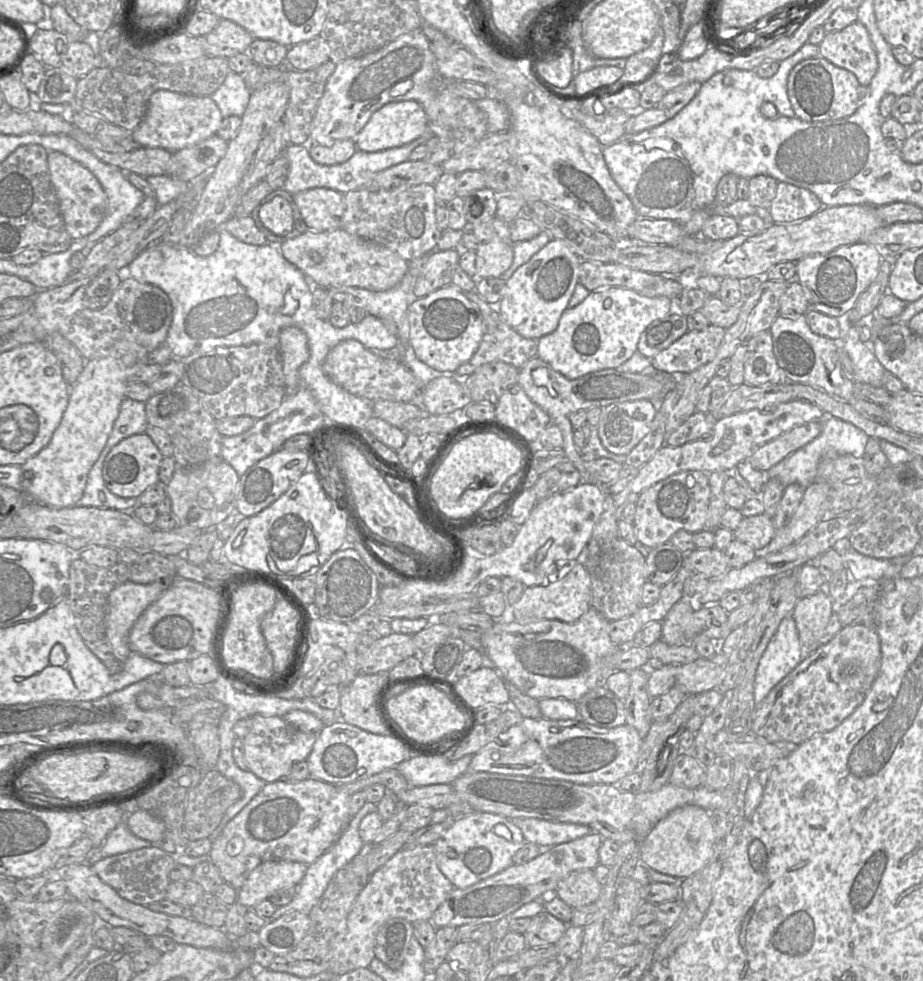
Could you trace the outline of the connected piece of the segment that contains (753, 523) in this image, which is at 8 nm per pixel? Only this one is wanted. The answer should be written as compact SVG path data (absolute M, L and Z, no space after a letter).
M761 514L743 517L738 527L733 531L733 535L734 539L758 551L770 544L776 532L772 517Z

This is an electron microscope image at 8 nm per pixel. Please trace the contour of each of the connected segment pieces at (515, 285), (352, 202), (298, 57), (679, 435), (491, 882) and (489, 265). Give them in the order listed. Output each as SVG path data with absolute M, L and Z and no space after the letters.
M552 239L506 281L504 294L497 305L501 319L525 338L538 340L552 333L579 283L581 262L563 241Z
M431 184L404 186L390 190L371 192L366 189L349 191L344 194L345 210L341 229L346 232L383 245L398 253L407 262L412 262L435 248L443 231L438 227L435 216L437 198Z
M318 36L310 41L288 47L284 65L285 69L307 71L330 61L328 41Z
M696 411L668 437L666 446L681 446L701 439L712 431L718 418L721 417Z
M592 831L590 834L570 842L555 845L527 863L517 865L512 864L503 871L469 887L454 888L450 895L433 913L430 922L436 929L449 926L461 927L469 924L495 923L499 919L506 917L529 902L538 901L538 903L542 904L544 903L543 901L554 899L558 897L555 893L555 889L569 874L578 870L593 870L599 865L598 850L603 839L604 838L599 833Z
M508 240L481 243L476 250L476 278L500 278L512 265L514 251Z

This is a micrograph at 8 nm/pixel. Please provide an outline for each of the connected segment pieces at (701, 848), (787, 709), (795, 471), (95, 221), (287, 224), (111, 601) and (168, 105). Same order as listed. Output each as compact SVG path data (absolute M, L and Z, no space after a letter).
M685 805L662 818L640 842L640 860L659 873L687 878L708 864L715 842L715 829L706 810L696 805Z
M863 624L843 627L831 640L805 657L756 705L751 731L770 742L792 742L800 745L816 735L835 729L865 700L878 676L881 660L880 639L874 627Z
M824 414L820 421L822 422L821 434L770 468L767 471L769 479L776 479L786 487L791 484L808 487L815 482L819 462L824 457L837 454L850 454L856 457L863 456L870 438L864 431L849 422L831 416L831 414Z
M48 152L48 169L50 181L70 237L76 240L93 233L103 220L107 208L107 195L100 182L81 163L61 152Z
M276 189L266 196L251 216L268 242L283 243L309 230L293 195L283 189Z
M159 580L149 584L126 581L111 592L106 607L105 628L112 650L121 662L125 662L133 652L129 644L133 625L173 580Z
M157 90L150 96L146 114L131 132L131 138L146 147L176 152L215 135L223 119L217 104L210 96Z

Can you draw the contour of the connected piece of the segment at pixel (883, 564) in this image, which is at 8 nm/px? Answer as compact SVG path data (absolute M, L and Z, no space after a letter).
M849 538L839 539L832 547L846 563L846 571L855 580L881 580L898 575L903 565L892 564L888 560L869 557L857 552Z

